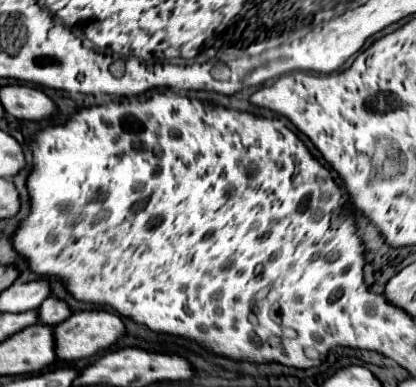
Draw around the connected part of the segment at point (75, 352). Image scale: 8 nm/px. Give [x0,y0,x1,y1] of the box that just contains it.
[54,309,126,361]

